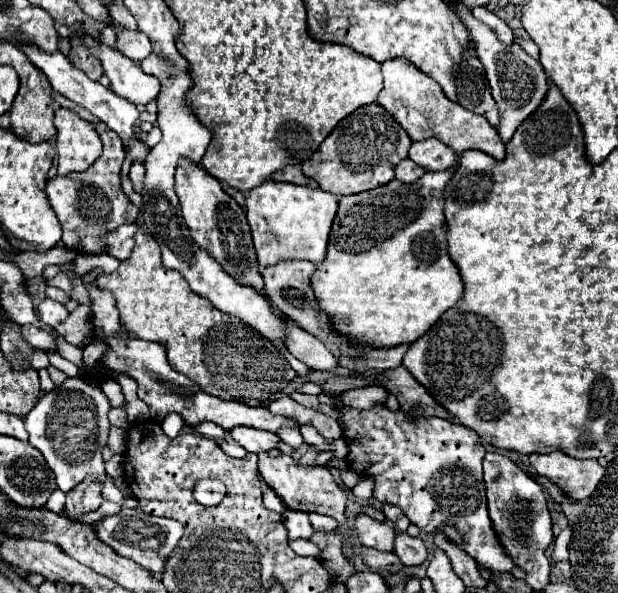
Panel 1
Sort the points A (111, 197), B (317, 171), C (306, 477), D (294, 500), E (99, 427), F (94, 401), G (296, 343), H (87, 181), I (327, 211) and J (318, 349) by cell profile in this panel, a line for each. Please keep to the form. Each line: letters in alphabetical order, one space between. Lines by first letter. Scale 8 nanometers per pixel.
A H
B
C D
E F
G J
I

